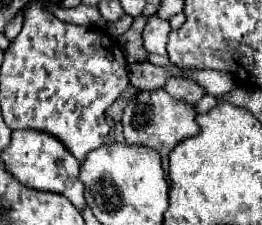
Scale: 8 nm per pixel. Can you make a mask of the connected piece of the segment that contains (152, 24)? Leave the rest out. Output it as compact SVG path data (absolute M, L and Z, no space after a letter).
M150 16L148 22L146 22L146 26L144 26L144 30L142 30L144 48L150 54L166 54L168 32L170 32L168 20L162 20L158 16Z

